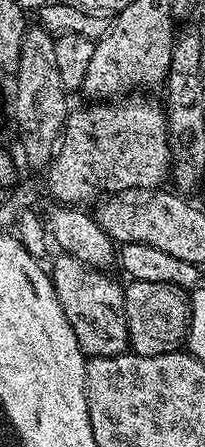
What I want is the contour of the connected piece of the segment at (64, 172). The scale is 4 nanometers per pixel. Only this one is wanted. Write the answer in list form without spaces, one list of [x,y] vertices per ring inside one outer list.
[[[130,97],[127,98],[125,101],[98,101],[95,102],[93,105],[86,105],[90,107],[82,107],[79,109],[79,111],[71,110],[69,114],[67,114],[66,117],[66,125],[62,128],[62,137],[58,141],[58,150],[54,152],[54,160],[50,162],[50,166],[48,170],[45,172],[46,179],[48,182],[50,182],[50,191],[52,194],[55,195],[54,199],[57,200],[59,204],[63,205],[86,205],[84,203],[88,202],[89,199],[97,200],[99,198],[98,191],[106,191],[102,193],[121,193],[124,191],[129,191],[131,189],[158,189],[163,186],[162,182],[167,182],[168,176],[170,174],[170,146],[168,145],[168,129],[166,128],[166,108],[163,106],[161,102],[158,103],[154,99],[142,99],[146,97]]]

